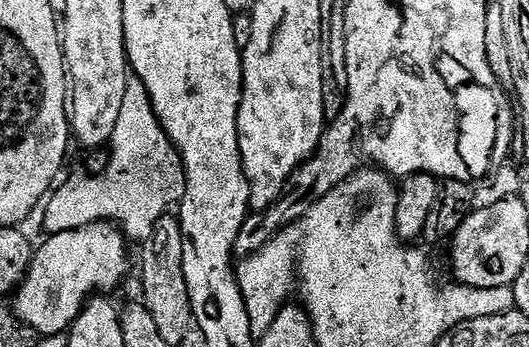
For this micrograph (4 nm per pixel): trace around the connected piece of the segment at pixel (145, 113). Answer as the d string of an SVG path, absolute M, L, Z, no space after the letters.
M130 77L119 124L111 143L110 164L102 174L62 181L48 195L43 210L57 214L57 230L74 230L93 223L119 224L126 239L147 240L160 218L185 197L185 166L161 122L155 116L147 88L141 79Z

